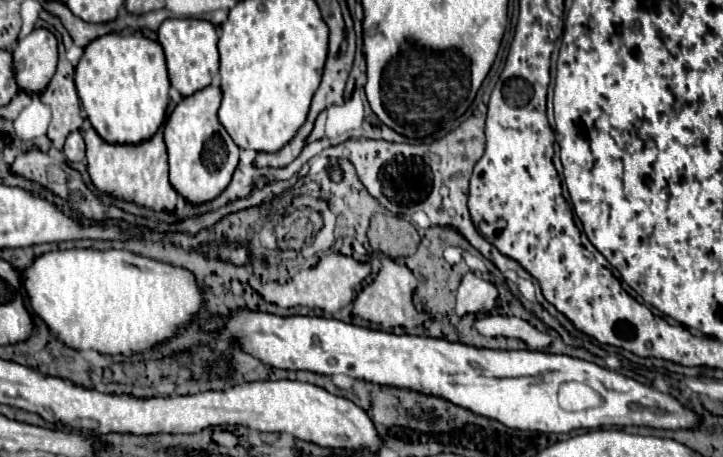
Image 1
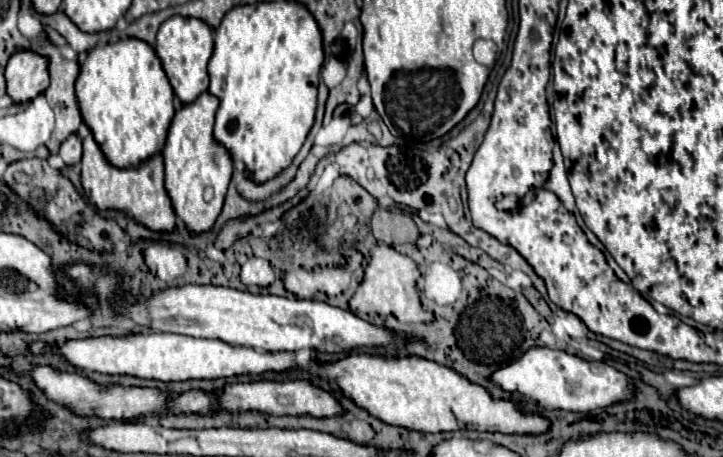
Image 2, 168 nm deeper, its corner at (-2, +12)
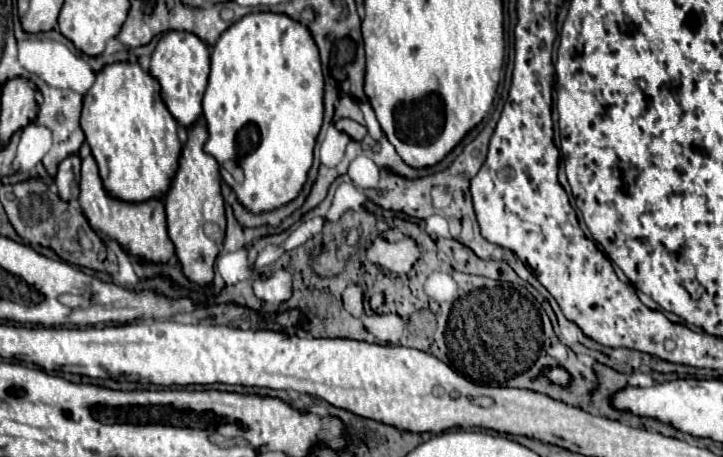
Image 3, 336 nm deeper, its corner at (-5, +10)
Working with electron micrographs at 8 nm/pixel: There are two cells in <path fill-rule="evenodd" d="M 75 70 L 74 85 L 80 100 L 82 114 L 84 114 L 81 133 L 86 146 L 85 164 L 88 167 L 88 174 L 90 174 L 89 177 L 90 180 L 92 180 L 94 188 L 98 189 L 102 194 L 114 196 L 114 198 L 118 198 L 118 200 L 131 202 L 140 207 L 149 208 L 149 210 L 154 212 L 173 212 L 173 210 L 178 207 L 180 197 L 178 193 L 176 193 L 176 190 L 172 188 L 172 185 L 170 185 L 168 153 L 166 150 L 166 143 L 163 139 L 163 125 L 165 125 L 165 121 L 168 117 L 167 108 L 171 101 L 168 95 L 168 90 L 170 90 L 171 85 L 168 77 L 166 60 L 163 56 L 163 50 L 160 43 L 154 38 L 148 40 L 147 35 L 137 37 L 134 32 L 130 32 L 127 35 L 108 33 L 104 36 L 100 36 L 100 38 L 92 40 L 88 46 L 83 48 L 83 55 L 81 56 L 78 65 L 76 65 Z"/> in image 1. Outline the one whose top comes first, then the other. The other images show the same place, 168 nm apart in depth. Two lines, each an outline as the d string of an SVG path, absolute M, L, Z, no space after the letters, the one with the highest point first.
M134 32L127 35L105 34L83 48L83 55L75 70L74 85L82 114L90 121L98 136L108 144L134 146L155 136L158 129L165 125L167 108L171 101L168 95L171 85L162 46L156 39L148 40L147 35L137 37Z
M84 118L81 133L86 146L85 164L94 188L102 194L149 208L154 212L173 212L178 207L180 197L170 185L168 153L163 130L161 127L155 136L134 146L108 144L98 136L90 121Z

